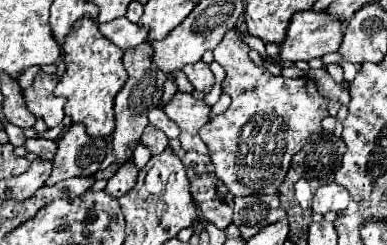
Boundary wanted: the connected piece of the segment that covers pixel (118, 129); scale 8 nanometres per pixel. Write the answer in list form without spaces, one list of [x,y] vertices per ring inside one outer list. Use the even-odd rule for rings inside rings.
[[[139,44],[135,48],[127,48],[125,56],[123,56],[123,64],[125,70],[129,74],[129,80],[125,82],[125,86],[117,92],[115,96],[115,132],[113,132],[113,154],[115,154],[115,162],[113,164],[127,164],[131,158],[127,158],[127,150],[133,150],[131,142],[139,142],[143,128],[149,124],[147,120],[147,112],[151,108],[157,108],[161,92],[163,92],[163,82],[165,82],[165,74],[157,72],[157,68],[153,68],[151,62],[151,54],[153,48],[149,44]]]

